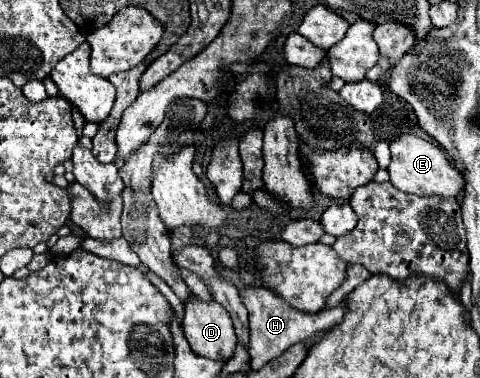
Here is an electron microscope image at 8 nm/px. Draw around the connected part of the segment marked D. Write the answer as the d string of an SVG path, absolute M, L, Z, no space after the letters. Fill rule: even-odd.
M190 294L184 302L182 328L196 354L224 360L234 354L236 332L232 328L232 320L222 304L216 304L216 300L202 302L198 296Z

